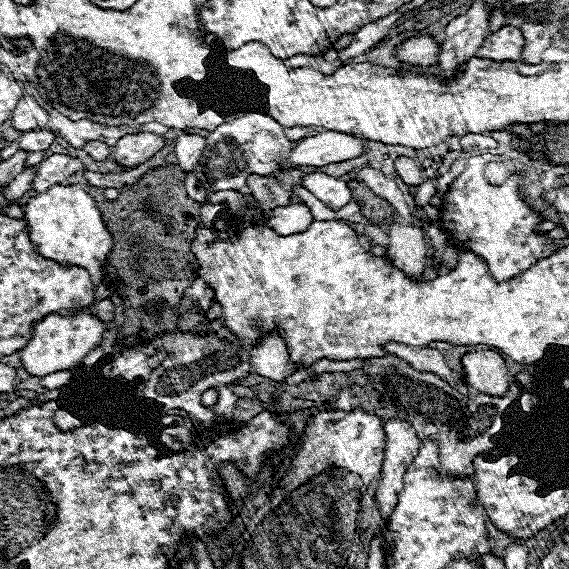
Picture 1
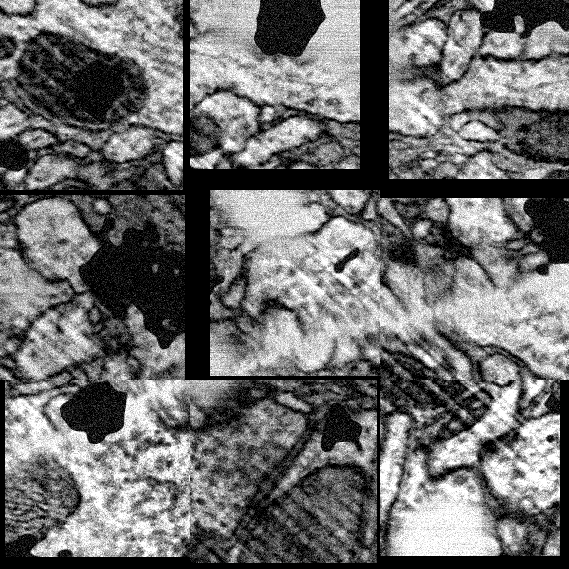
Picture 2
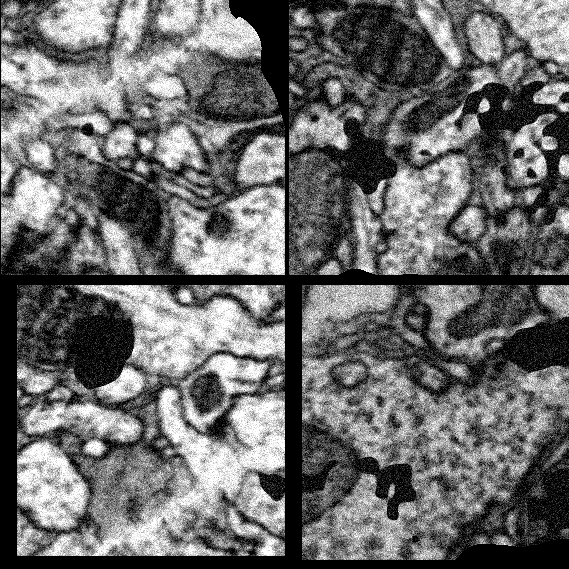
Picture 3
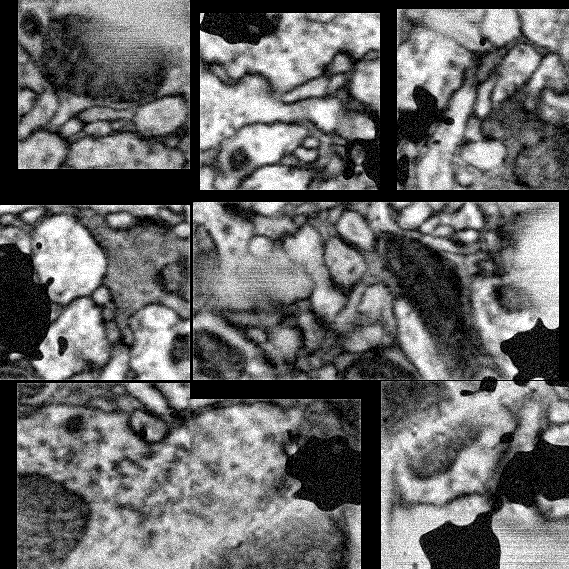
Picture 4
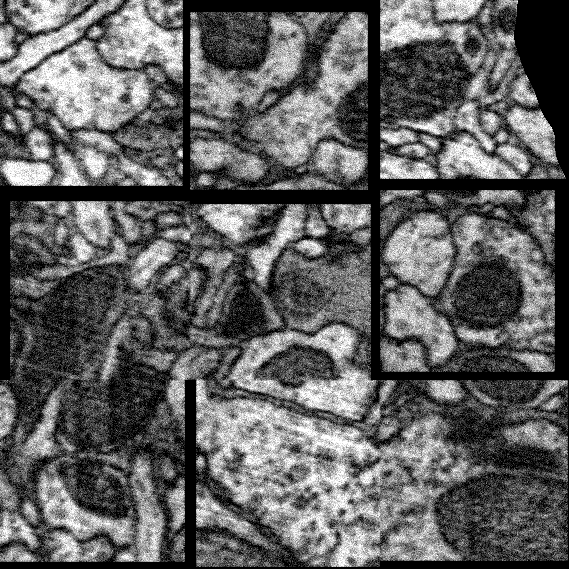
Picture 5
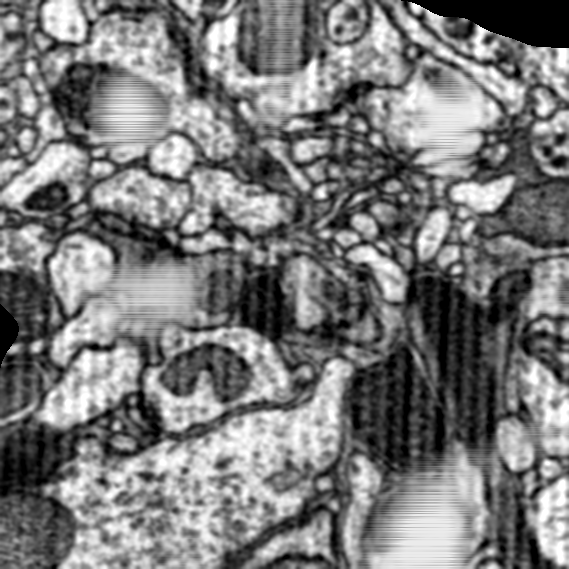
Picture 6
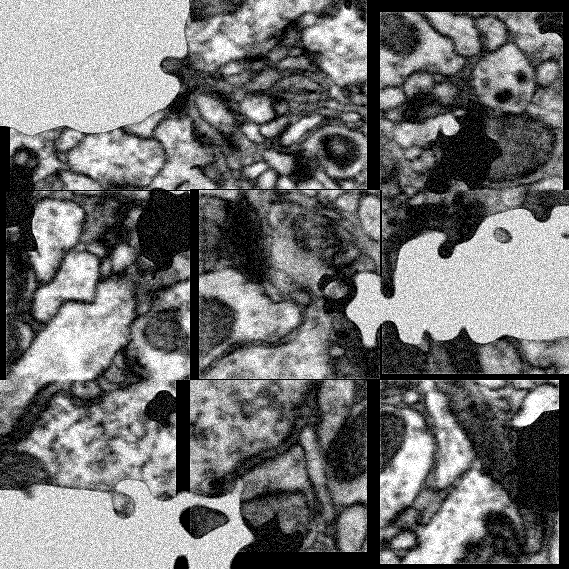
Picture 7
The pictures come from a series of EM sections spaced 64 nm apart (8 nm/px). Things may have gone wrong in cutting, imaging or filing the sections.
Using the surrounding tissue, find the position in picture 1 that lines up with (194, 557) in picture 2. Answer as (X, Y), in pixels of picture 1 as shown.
(188, 567)

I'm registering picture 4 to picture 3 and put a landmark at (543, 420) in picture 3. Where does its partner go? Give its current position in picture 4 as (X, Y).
(234, 492)

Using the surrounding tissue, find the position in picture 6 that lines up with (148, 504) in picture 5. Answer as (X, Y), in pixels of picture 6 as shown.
(357, 525)

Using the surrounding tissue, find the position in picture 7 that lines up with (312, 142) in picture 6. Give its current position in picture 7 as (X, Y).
(254, 81)

